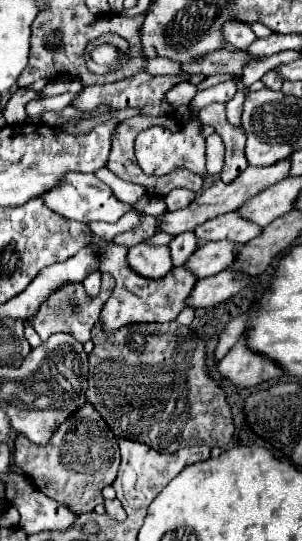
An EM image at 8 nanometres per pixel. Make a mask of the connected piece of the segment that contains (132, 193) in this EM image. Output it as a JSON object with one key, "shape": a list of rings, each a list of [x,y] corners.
{"shape":[[[103,167],[101,171],[97,171],[95,177],[101,179],[105,185],[109,185],[111,191],[113,191],[113,195],[117,195],[117,199],[123,201],[123,203],[127,203],[127,205],[135,205],[147,193],[147,189],[143,185],[123,181],[117,175],[111,175],[111,171],[107,167]]]}

